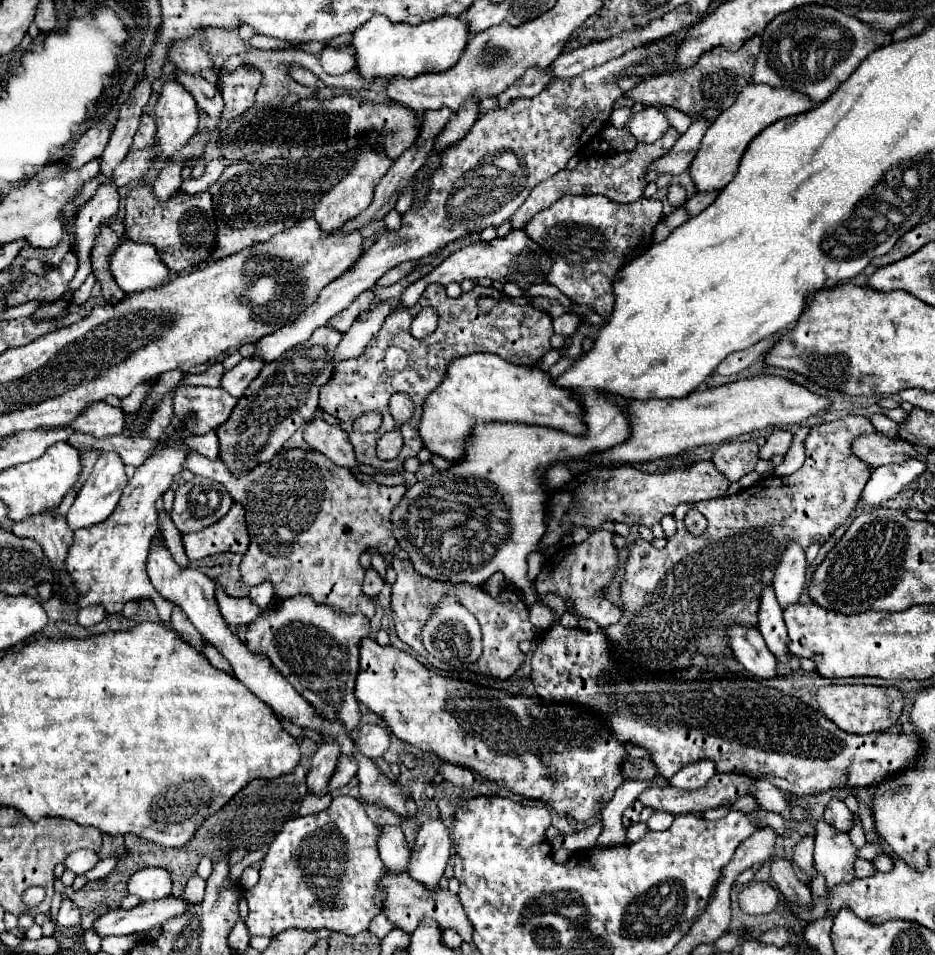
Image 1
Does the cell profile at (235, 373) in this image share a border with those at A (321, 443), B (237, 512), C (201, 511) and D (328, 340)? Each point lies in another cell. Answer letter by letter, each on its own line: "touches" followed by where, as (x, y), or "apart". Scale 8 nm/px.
A: apart
B: apart
C: apart
D: touches (251, 380)

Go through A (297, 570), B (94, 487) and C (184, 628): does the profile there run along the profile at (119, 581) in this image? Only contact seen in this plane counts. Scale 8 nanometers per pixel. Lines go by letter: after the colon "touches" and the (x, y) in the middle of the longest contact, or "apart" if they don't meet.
A: touches (186, 459)
B: touches (111, 512)
C: touches (171, 614)

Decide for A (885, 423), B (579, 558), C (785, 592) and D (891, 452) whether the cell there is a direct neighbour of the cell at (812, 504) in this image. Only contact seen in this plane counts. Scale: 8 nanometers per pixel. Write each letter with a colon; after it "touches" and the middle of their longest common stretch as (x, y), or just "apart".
A: touches (872, 424)
B: touches (616, 621)
C: touches (775, 570)
D: touches (855, 454)

